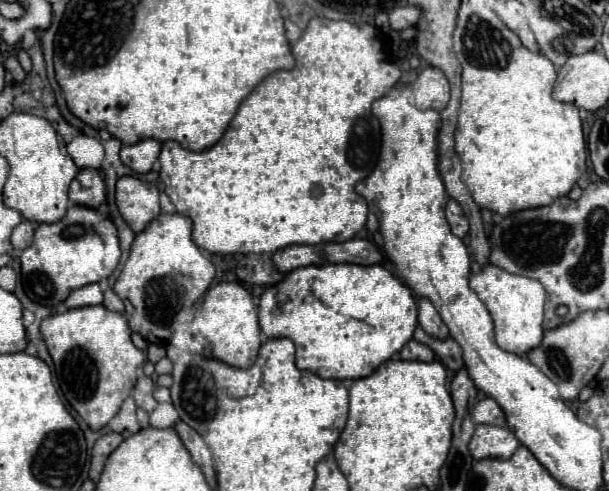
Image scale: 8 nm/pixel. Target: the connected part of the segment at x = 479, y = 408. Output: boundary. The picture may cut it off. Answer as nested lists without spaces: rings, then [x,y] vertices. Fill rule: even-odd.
[[[483,397],[477,401],[477,405],[473,407],[471,419],[473,423],[489,423],[489,425],[501,425],[501,427],[507,423],[503,409],[491,397]]]

